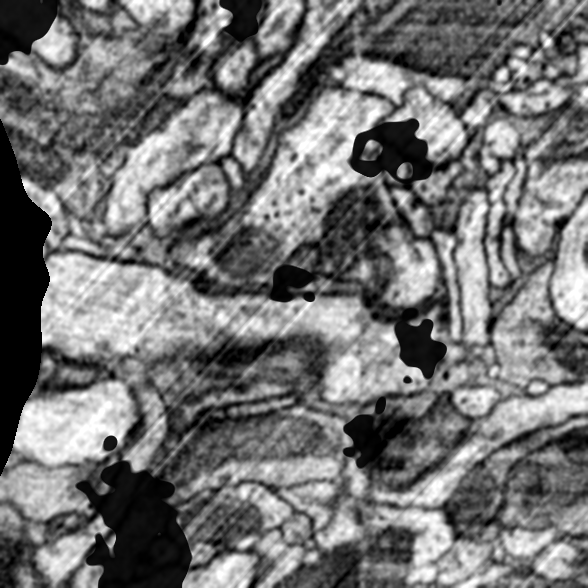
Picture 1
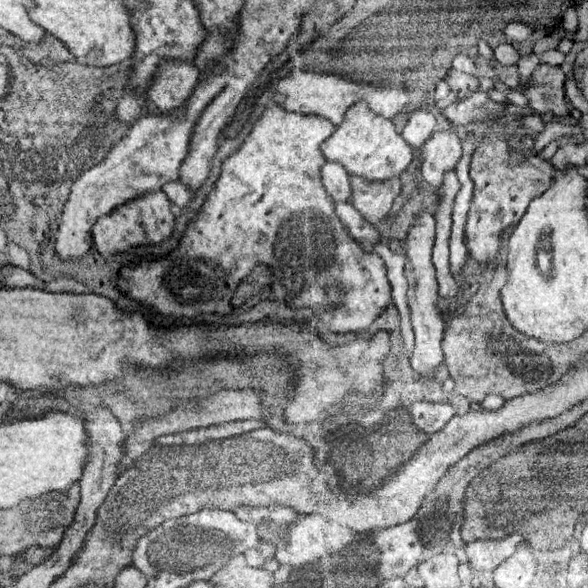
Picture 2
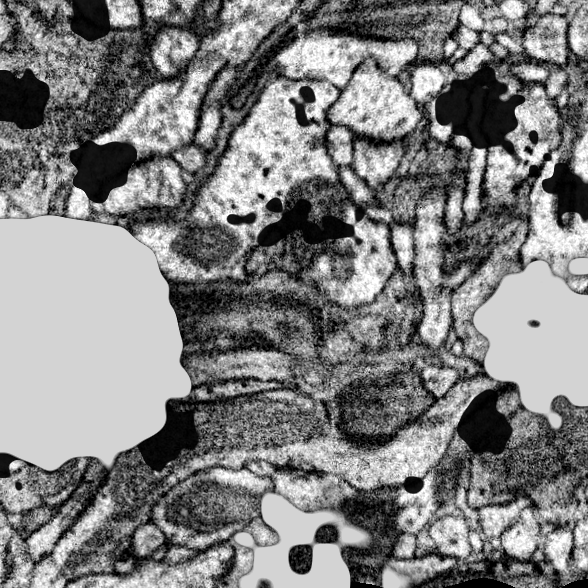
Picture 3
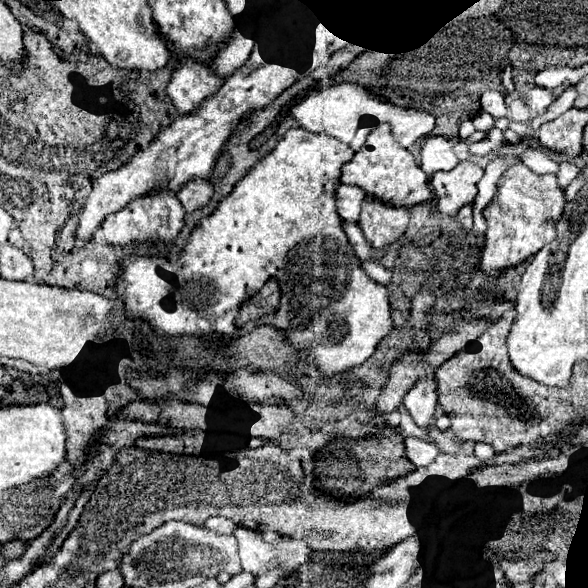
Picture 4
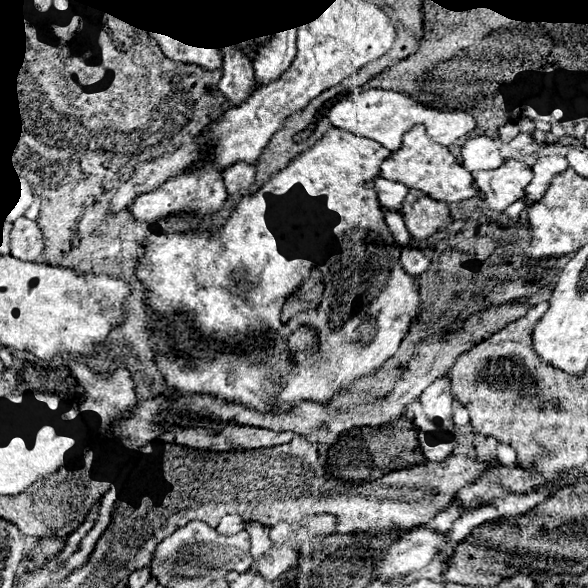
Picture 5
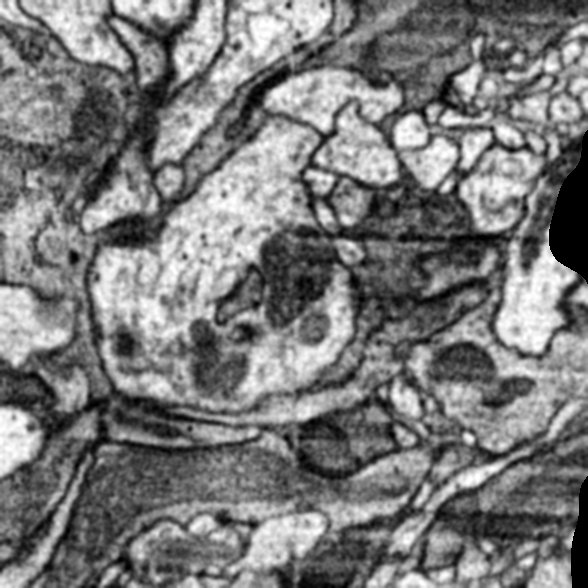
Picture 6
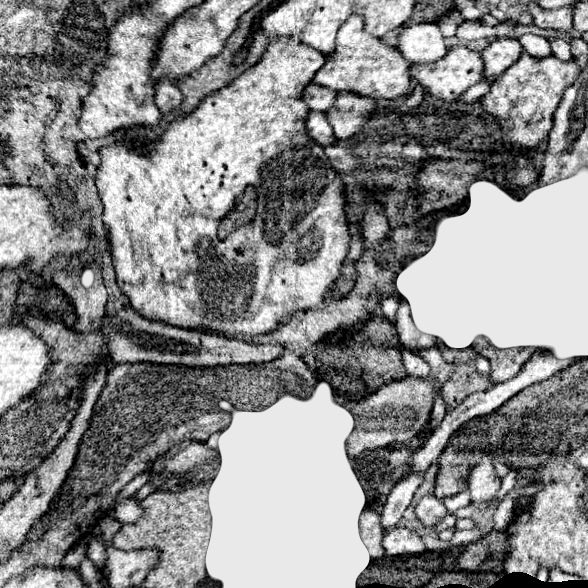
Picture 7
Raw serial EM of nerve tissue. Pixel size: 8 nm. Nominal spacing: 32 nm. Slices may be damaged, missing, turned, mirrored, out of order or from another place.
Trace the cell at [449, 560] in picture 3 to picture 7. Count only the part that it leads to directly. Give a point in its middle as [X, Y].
[399, 541]

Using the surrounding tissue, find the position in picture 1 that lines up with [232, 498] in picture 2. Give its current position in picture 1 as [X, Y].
[271, 473]

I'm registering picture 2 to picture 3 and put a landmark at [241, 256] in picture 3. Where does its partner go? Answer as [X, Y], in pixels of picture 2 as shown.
[226, 291]

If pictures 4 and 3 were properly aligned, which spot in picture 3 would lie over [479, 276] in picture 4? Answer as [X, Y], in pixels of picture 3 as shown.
[487, 194]

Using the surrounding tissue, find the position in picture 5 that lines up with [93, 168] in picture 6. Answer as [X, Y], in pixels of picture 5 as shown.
[162, 155]

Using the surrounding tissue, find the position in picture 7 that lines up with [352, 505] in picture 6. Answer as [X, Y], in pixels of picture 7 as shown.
[368, 432]

